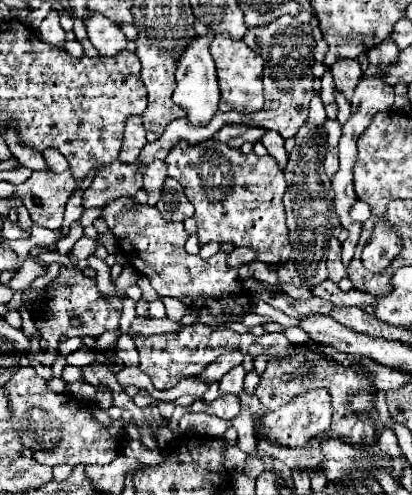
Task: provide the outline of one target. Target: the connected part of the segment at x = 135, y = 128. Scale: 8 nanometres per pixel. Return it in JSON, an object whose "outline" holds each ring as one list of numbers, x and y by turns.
{"outline":[[139,115,129,117,127,123,125,123,125,135,123,135,123,147,121,147,121,153,119,153,119,161,121,163,137,161,145,143,147,143,147,139,145,139,143,119]]}

